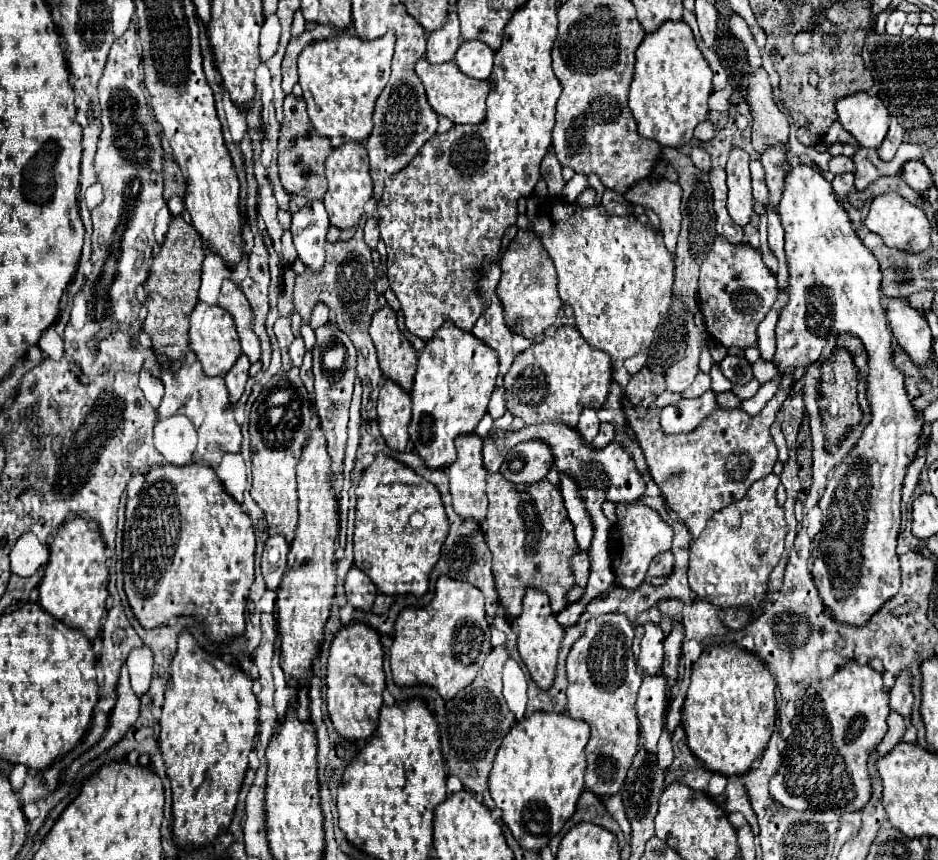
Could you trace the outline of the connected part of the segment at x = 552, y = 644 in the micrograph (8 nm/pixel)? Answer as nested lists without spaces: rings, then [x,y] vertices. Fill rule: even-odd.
[[[529,588],[525,598],[523,598],[523,612],[517,618],[517,644],[519,644],[519,656],[525,662],[533,682],[541,690],[549,690],[553,680],[555,680],[555,670],[557,670],[557,656],[559,656],[559,646],[563,640],[563,626],[559,626],[557,618],[551,612],[549,598],[545,592]]]

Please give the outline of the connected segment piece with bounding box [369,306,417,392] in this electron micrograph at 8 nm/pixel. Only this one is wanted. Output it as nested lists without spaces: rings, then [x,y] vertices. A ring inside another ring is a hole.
[[[389,306],[381,308],[373,316],[369,332],[377,348],[377,358],[383,376],[399,384],[405,392],[409,392],[413,386],[417,352],[407,342],[407,338],[399,332],[395,312]]]

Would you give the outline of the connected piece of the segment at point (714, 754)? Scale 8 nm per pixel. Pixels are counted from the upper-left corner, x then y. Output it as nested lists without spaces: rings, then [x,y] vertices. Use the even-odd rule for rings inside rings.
[[[735,644],[705,646],[693,664],[691,684],[683,704],[683,728],[691,752],[709,772],[741,776],[751,770],[775,730],[775,678],[761,658]]]

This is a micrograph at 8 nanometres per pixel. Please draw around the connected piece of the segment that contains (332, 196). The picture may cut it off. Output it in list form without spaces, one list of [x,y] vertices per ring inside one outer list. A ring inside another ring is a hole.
[[[347,142],[333,150],[333,154],[325,162],[325,176],[329,182],[327,194],[325,194],[325,208],[329,212],[329,220],[339,230],[357,226],[365,212],[365,204],[373,196],[373,182],[369,176],[369,162],[367,162],[367,150],[359,142]]]

